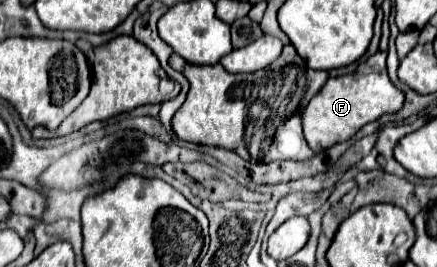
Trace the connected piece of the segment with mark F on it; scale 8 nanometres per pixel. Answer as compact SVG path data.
M387 35L381 39L379 51L371 55L365 63L361 63L355 73L329 79L325 87L309 101L301 119L303 119L303 135L311 151L319 153L323 149L329 149L335 143L347 141L363 125L377 121L385 113L397 113L401 109L405 97L403 91L397 89L387 77L385 57L387 57Z

